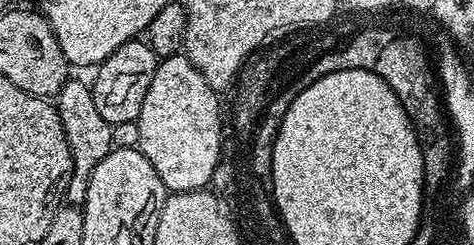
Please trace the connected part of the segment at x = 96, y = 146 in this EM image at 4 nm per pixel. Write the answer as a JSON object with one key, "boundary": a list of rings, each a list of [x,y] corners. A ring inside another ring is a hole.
{"boundary":[[[75,77],[68,78],[67,84],[59,90],[57,106],[61,125],[65,129],[65,137],[69,141],[69,149],[73,157],[73,169],[67,179],[65,199],[68,204],[81,205],[89,189],[89,177],[93,177],[93,169],[101,165],[101,161],[111,150],[111,124],[101,117],[97,104],[93,102],[93,93],[90,86]]]}

